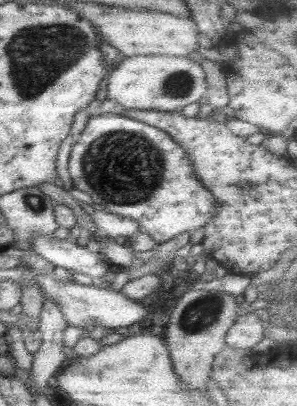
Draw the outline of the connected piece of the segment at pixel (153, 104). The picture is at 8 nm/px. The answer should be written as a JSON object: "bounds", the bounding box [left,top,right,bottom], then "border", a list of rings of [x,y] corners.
{"bounds":[105,54,206,112],"border":[[[157,54],[123,57],[108,75],[105,97],[122,109],[177,112],[185,105],[197,102],[206,91],[202,67],[187,57]]]}

